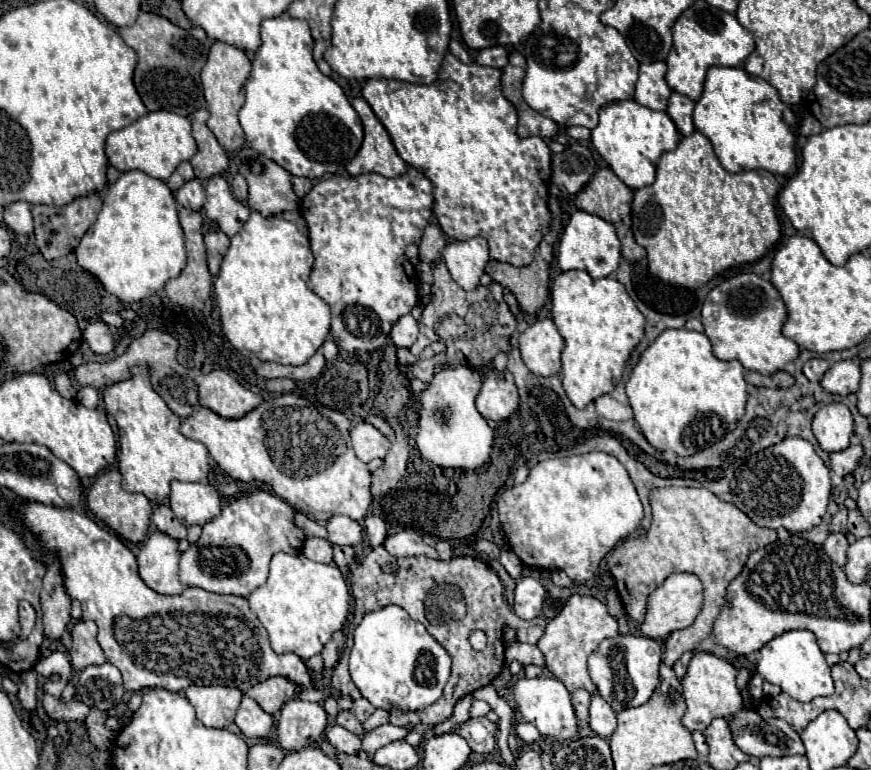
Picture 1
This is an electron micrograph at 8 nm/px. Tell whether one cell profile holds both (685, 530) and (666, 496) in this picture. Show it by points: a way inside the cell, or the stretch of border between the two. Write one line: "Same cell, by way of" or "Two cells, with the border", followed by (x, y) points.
Same cell, by way of (681, 514)

